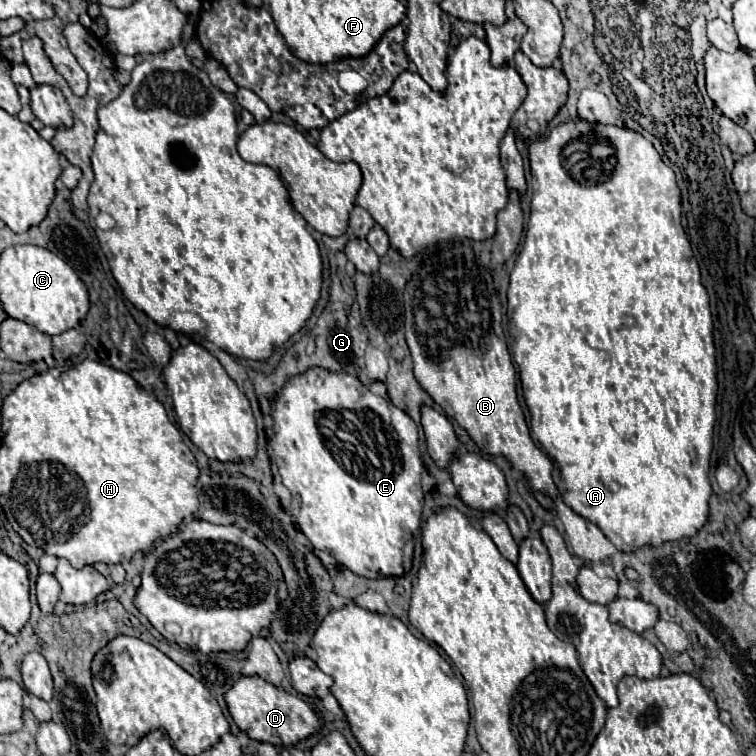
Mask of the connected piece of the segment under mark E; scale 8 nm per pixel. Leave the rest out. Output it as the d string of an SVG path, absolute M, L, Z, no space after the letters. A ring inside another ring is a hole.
M312 367L292 377L276 395L272 417L276 431L270 443L272 455L278 463L282 483L292 491L290 509L314 549L332 553L340 565L368 579L408 573L424 503L420 485L424 465L418 451L418 429L410 415L384 397L370 393L352 375Z

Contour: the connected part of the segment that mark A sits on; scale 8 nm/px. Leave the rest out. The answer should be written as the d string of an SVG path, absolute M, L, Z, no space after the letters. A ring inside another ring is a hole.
M576 119L572 123L564 123L552 129L550 137L538 143L530 143L528 151L534 195L526 241L509 280L507 299L510 320L507 329L510 342L507 343L512 358L520 369L522 393L532 417L532 441L540 449L544 449L552 461L556 461L556 471L562 475L562 481L554 483L562 495L562 501L574 513L598 525L602 533L616 545L618 551L630 553L638 547L658 547L666 541L694 537L698 529L702 529L702 525L708 521L708 501L712 497L708 463L716 423L716 347L712 335L712 313L708 295L700 283L700 269L692 255L684 227L680 223L680 191L676 187L674 171L662 163L654 145L646 141L640 133L626 127L584 123Z

